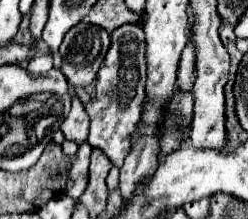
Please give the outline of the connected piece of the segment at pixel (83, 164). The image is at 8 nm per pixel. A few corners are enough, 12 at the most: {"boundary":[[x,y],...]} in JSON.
{"boundary":[[83,143],[69,169],[65,195],[73,201],[87,189],[91,147]]}

